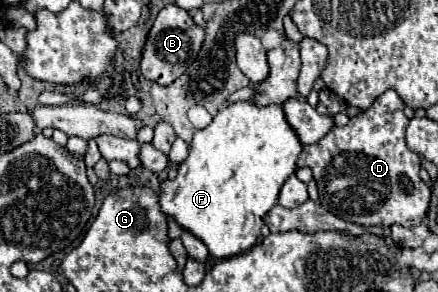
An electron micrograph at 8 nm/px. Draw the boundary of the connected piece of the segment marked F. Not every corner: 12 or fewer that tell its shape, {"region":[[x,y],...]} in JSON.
{"region":[[233,102],[193,136],[161,210],[213,258],[255,246],[303,144]]}

